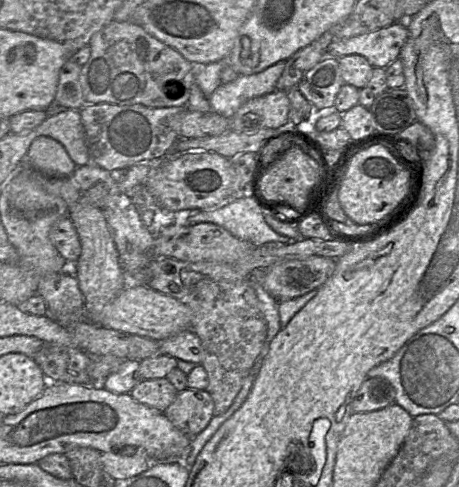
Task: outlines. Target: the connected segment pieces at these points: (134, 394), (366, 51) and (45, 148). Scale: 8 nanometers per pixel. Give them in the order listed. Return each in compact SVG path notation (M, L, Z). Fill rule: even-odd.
M165 377L142 380L129 394L134 400L153 410L165 412L175 400L178 391Z
M400 22L354 36L346 40L333 40L326 50L327 57L341 58L357 54L365 57L373 67L386 68L399 58L409 36L407 26Z
M48 136L33 140L26 159L42 174L54 178L70 177L77 167L63 145Z

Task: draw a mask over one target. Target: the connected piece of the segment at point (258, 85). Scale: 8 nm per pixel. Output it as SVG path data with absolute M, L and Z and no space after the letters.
M282 60L252 75L240 75L236 80L219 85L208 97L212 111L231 119L248 100L276 90L286 61Z

